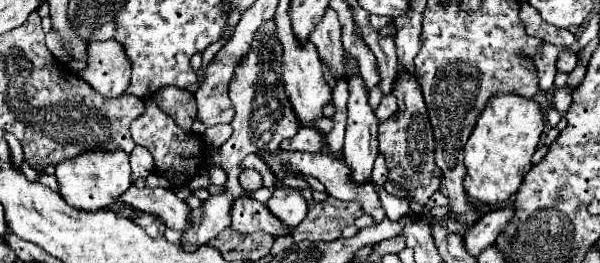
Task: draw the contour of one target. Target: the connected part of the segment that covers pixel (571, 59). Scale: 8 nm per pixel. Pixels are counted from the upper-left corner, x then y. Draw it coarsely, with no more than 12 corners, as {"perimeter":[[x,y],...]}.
{"perimeter":[[561,52],[557,70],[573,72],[579,64],[577,54]]}

